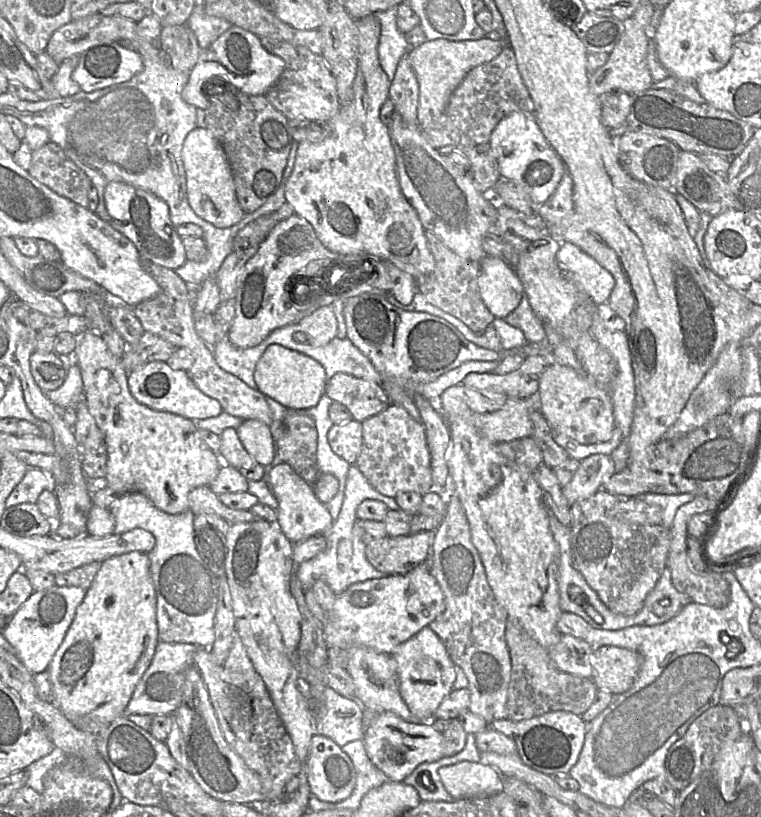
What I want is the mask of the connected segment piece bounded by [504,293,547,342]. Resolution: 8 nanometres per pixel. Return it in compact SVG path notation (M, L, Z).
M524 293L519 305L504 320L519 328L527 342L542 342L546 339L546 330L541 319L534 313L527 295Z

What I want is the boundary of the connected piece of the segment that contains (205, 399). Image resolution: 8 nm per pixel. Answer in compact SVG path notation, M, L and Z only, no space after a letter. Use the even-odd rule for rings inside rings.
M152 361L129 372L128 386L138 402L156 411L170 412L191 420L216 417L223 412L219 401L199 390L187 371L174 370L164 361Z

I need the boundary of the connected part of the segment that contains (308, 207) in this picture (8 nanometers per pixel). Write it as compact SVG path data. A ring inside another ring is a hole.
M371 14L355 20L355 23L358 30L358 64L353 82L354 98L349 105L341 106L330 120L331 133L328 137L319 143L298 144L294 168L285 185L285 198L294 214L312 225L319 240L329 250L342 255L369 255L369 260L390 261L418 280L433 271L435 260L418 213L401 191L388 126L380 120L380 110L389 98L391 82L378 59L380 22Z

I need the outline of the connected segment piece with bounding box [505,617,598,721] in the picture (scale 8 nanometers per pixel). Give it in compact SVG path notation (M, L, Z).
M515 617L507 619L505 639L511 658L507 719L521 721L553 711L567 711L582 716L588 710L598 690L592 679L557 669L549 657L548 649L532 638Z

